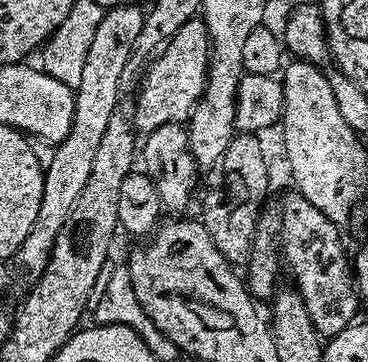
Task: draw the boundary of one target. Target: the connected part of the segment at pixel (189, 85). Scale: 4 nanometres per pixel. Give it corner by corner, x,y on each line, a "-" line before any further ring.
203,20
188,21
176,34
169,36
166,43
168,46
143,70
138,81
140,94
136,97
136,110
133,108
130,113
135,128
144,135
163,125
187,122
208,82
210,42

